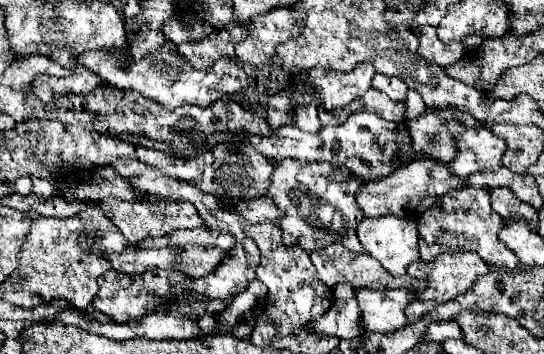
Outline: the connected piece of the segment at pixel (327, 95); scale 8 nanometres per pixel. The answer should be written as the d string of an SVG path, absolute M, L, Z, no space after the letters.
M362 63L352 73L334 73L334 71L322 69L322 67L316 67L316 69L310 69L306 73L290 77L288 85L268 99L268 105L266 105L268 127L270 129L280 129L282 125L292 125L294 123L296 105L310 105L312 103L312 105L324 107L328 111L348 105L350 101L358 99L360 95L364 95L370 89L374 73L376 71L374 71L374 67L370 63Z

